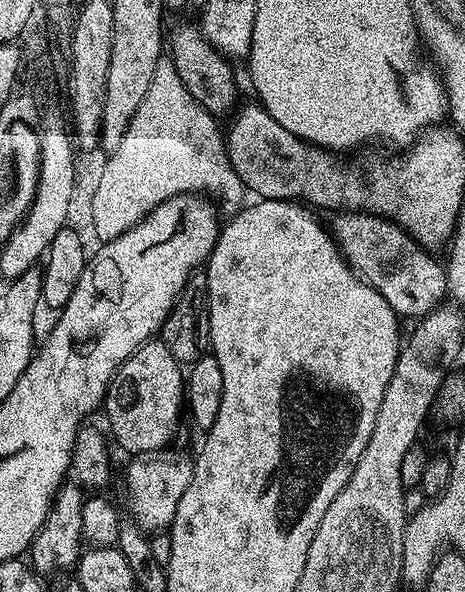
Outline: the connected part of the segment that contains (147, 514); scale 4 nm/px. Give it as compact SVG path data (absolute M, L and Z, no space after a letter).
M176 449L162 451L144 451L136 454L135 459L127 467L127 503L131 506L130 518L147 533L170 528L173 517L177 513L177 501L181 501L181 493L189 489L192 456L182 455Z

